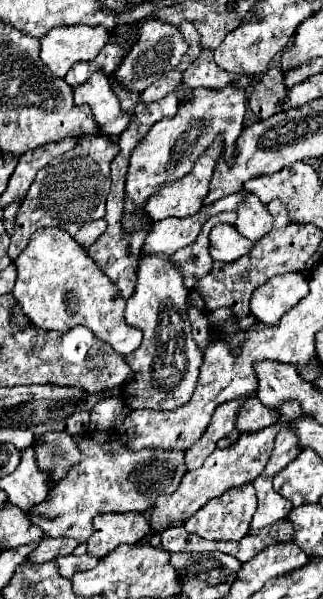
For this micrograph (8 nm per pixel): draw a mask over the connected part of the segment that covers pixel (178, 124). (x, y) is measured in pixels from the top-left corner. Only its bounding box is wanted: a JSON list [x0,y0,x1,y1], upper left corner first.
[122,84,246,234]

